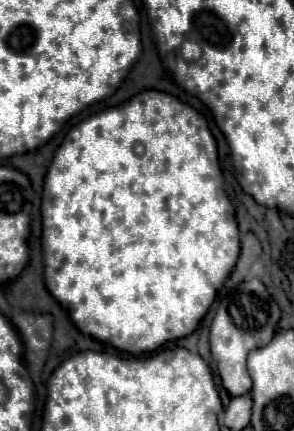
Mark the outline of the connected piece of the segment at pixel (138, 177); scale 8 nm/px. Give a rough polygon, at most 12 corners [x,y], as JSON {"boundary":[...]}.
{"boundary":[[143,90],[69,130],[47,290],[133,356],[239,256],[205,118]]}

